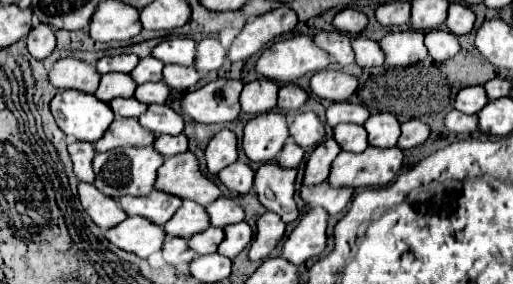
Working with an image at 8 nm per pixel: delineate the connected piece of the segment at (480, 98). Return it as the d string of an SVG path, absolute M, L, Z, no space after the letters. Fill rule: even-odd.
M469 86L459 90L459 94L455 96L455 110L463 112L463 114L477 114L485 104L487 104L487 96L483 86Z

